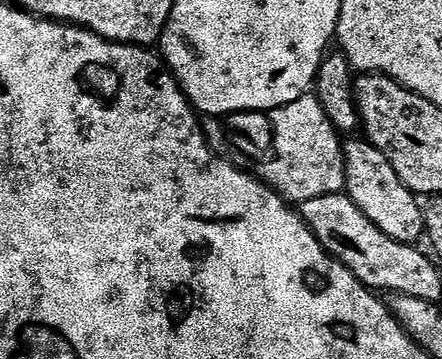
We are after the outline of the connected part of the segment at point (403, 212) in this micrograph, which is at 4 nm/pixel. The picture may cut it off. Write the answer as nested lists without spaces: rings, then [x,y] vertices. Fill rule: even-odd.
[[[352,136],[343,143],[344,171],[346,180],[344,190],[348,198],[362,208],[362,213],[377,228],[382,228],[390,240],[398,240],[407,246],[419,243],[425,237],[424,207],[402,180],[398,180],[398,172],[394,172],[394,164],[382,156],[382,152],[374,143],[360,136]],[[417,202],[417,203],[416,203]]]

